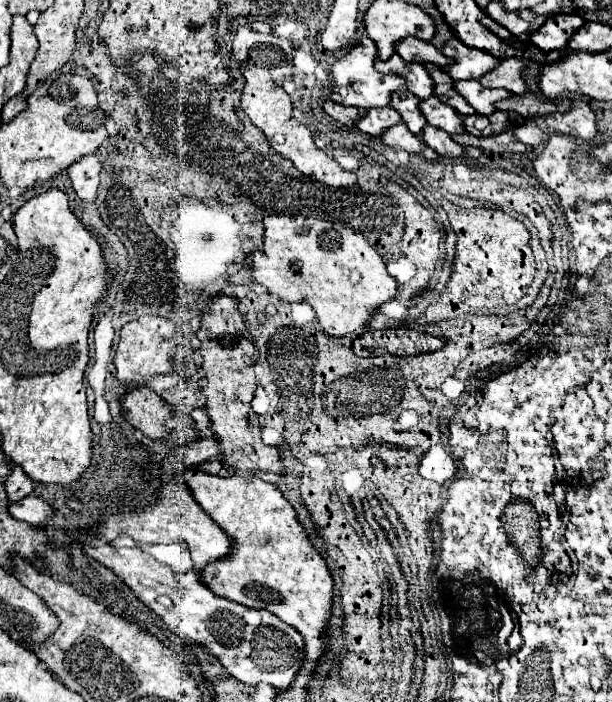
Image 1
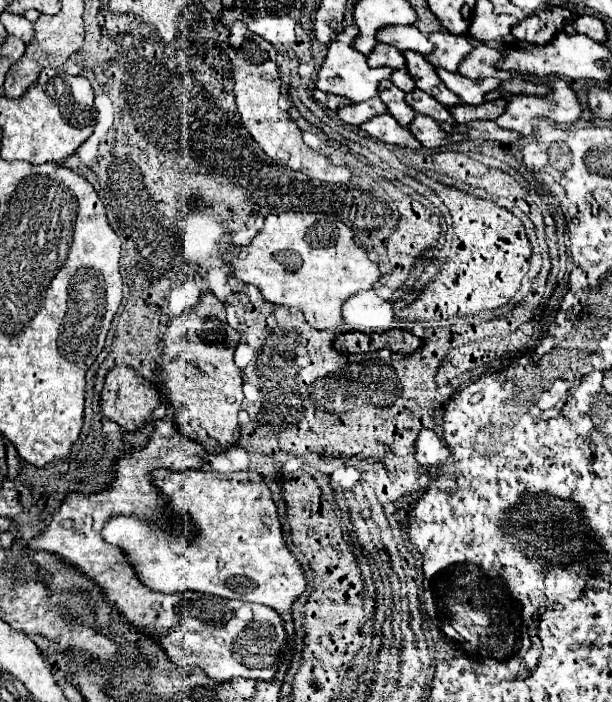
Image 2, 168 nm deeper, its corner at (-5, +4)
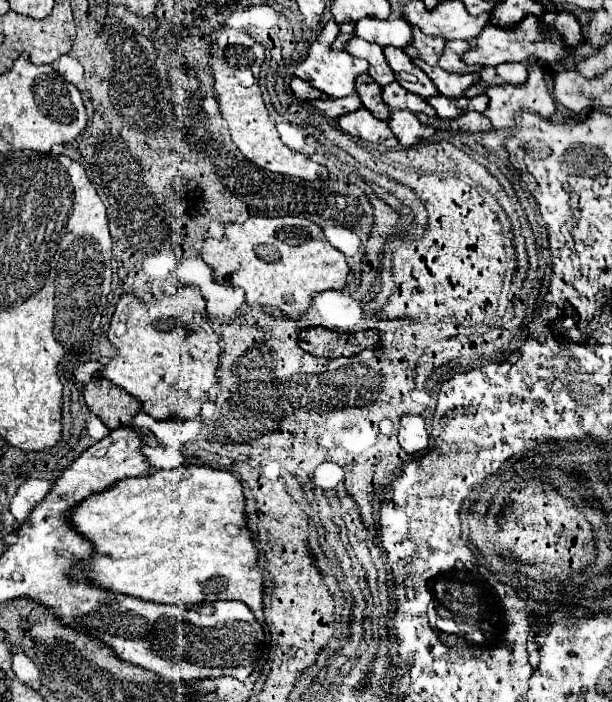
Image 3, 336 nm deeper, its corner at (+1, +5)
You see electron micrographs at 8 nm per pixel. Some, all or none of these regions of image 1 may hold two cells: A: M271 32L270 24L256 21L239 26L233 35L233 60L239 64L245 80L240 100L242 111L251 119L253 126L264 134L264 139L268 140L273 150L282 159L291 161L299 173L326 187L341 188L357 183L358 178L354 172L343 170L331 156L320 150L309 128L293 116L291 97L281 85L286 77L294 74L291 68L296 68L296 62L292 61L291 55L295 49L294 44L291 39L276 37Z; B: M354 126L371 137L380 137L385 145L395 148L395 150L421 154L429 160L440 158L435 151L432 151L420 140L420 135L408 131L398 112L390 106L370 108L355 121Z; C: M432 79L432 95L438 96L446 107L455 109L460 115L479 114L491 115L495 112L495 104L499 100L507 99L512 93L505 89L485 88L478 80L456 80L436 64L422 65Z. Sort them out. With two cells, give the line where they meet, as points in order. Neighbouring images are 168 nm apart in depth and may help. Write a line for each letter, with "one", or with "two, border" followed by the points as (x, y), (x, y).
A: one
B: two, border (402, 121), (386, 127), (379, 134), (380, 136)
C: two, border (454, 81), (452, 87), (476, 112)

